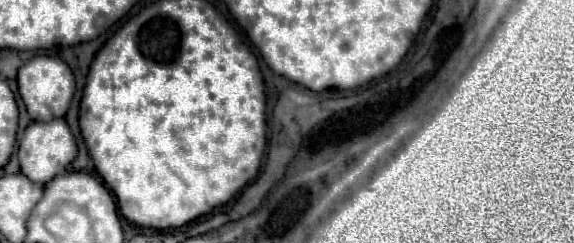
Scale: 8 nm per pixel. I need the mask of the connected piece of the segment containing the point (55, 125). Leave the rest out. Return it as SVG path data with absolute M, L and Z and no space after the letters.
M52 119L52 121L46 121L46 123L38 123L38 121L32 121L26 129L24 129L24 135L20 139L20 145L18 145L18 161L20 161L20 171L34 183L48 183L50 179L54 179L58 173L62 173L76 157L78 149L76 149L76 143L74 143L74 137L66 125L64 119Z

